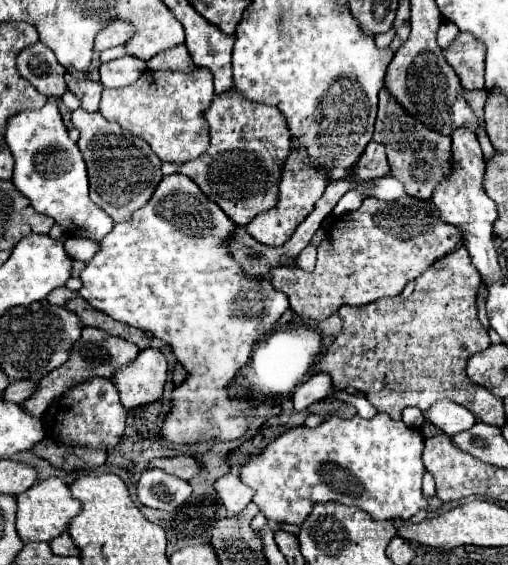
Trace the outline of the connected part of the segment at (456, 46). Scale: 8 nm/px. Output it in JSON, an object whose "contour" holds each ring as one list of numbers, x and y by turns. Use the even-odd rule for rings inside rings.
{"contour":[[459,32,457,38,451,42,451,46,445,50,445,58,457,72,463,88,467,90,483,88,485,84,483,82,483,74,485,74,483,72,483,62,485,62,483,44,475,42,471,34]]}

